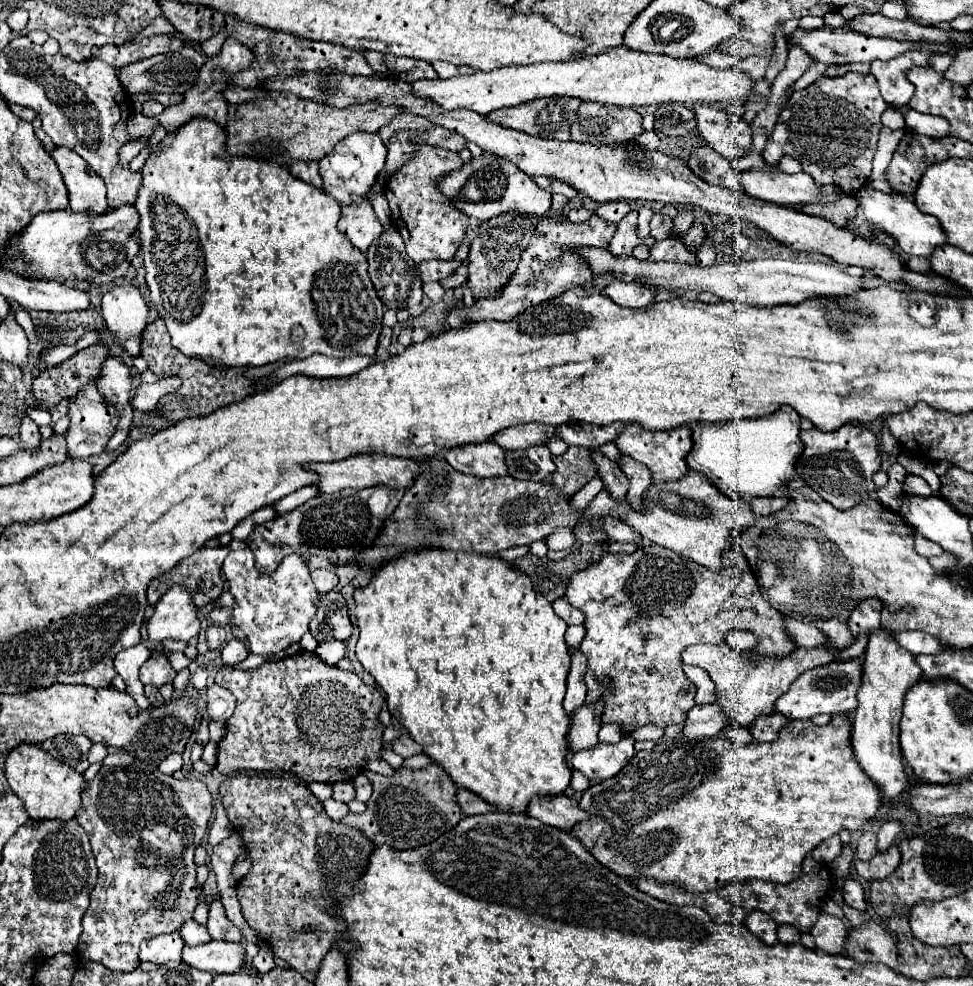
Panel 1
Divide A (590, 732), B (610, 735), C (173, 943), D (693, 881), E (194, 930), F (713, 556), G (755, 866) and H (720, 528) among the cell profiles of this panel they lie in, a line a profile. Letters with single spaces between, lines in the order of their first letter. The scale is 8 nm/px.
A
B
C
D G
E
F H

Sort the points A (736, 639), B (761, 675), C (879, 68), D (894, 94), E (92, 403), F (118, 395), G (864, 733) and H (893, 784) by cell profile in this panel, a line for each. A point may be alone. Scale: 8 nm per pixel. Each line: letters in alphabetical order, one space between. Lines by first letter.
A
B
C D
E
F
G H

